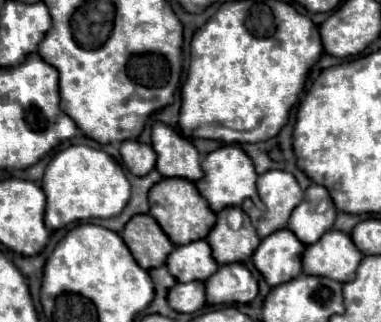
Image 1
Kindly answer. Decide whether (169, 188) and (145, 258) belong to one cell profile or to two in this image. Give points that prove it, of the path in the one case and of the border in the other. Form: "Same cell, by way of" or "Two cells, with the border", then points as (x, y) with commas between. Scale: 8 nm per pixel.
Two cells, with the border (148, 213), (157, 220), (165, 235), (176, 246)

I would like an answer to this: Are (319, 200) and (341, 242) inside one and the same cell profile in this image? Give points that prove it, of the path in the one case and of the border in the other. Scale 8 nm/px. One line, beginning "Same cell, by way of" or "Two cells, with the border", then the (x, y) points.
Two cells, with the border (306, 246), (313, 245), (313, 243), (320, 241), (320, 238), (333, 228)

